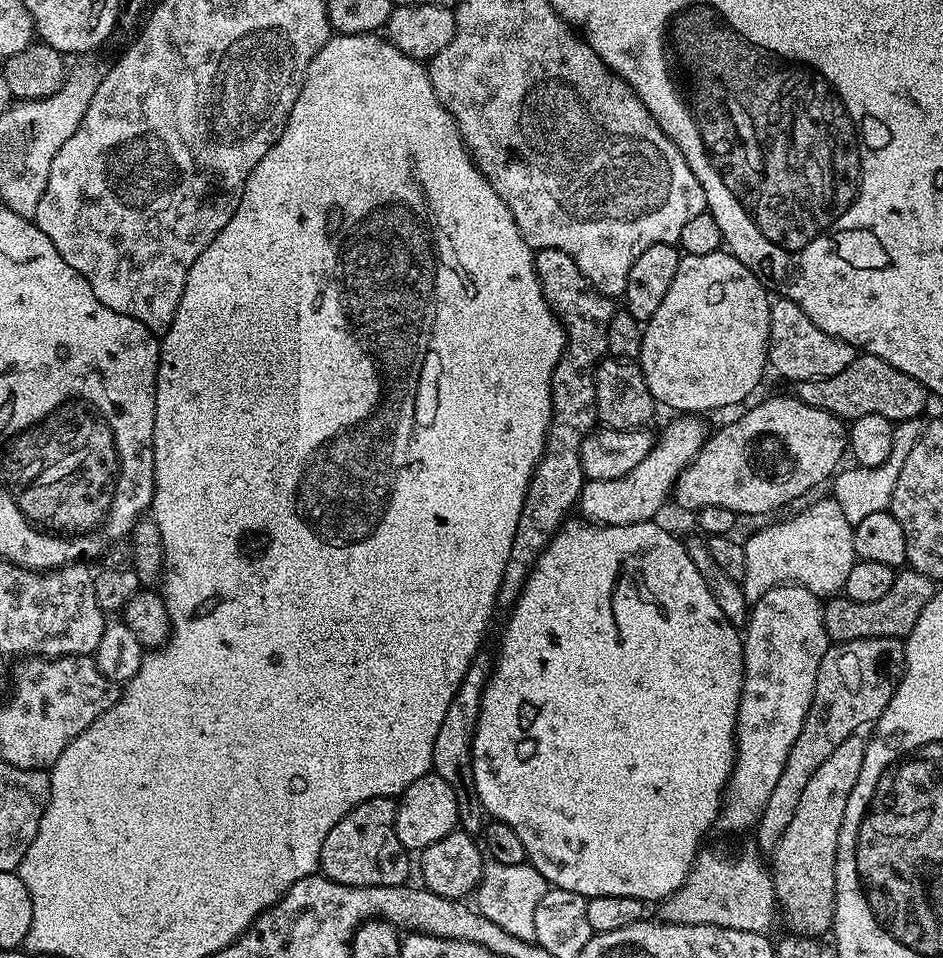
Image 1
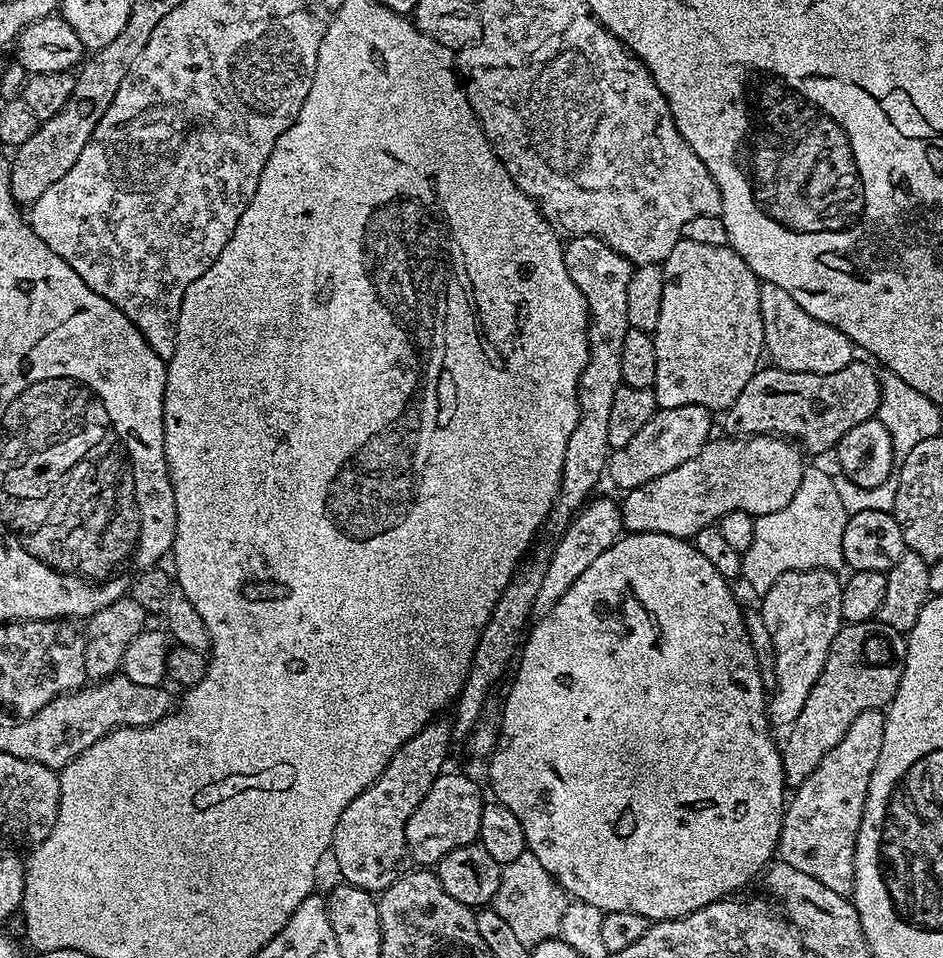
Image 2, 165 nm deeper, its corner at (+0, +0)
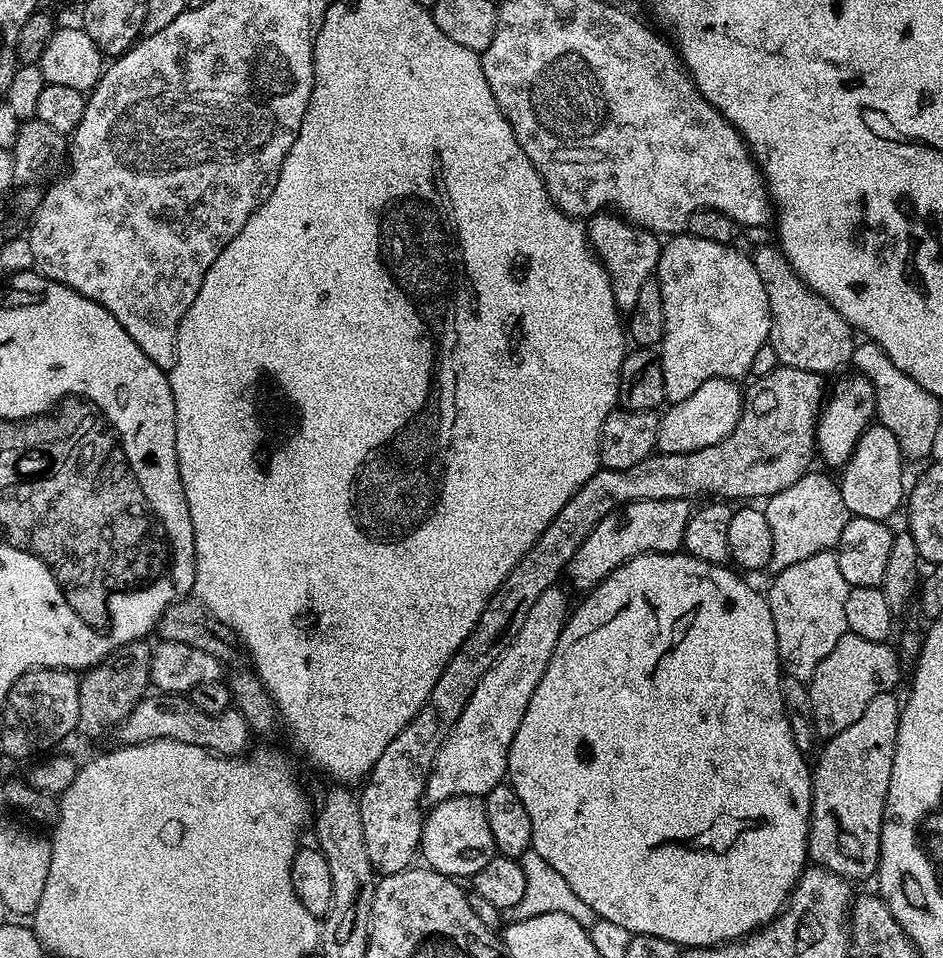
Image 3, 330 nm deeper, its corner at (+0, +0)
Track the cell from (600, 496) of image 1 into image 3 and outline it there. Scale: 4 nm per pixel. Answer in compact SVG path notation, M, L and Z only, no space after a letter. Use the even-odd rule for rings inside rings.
M553 586L542 590L538 602L534 602L526 622L522 622L522 630L514 634L514 642L502 650L502 654L482 674L482 682L474 686L474 694L470 694L470 702L466 702L466 710L458 718L458 722L450 730L446 742L442 742L442 750L438 750L438 758L434 758L434 766L424 786L424 794L429 805L440 804L455 796L487 796L494 786L505 783L508 774L508 755L514 742L514 734L518 734L518 726L522 726L522 714L526 714L526 706L530 706L530 698L534 698L534 690L538 690L538 682L542 682L542 674L546 674L546 666L550 666L550 658L554 654L554 646L558 646L558 638L562 634L564 624L570 615L568 596Z

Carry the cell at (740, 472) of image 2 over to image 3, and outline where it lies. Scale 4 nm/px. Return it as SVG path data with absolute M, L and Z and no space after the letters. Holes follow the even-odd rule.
M643 500L626 504L622 510L606 514L606 518L602 518L602 522L598 522L598 526L590 530L590 538L582 542L582 546L568 563L567 579L572 579L576 588L591 590L630 558L647 552L681 551L686 522L694 511L693 505L690 505L688 500Z

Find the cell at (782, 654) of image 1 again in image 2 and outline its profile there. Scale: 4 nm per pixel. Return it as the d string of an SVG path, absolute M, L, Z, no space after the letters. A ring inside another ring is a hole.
M824 568L802 570L801 572L787 572L776 579L774 586L770 586L768 592L763 593L761 600L764 601L758 604L758 611L760 611L766 626L770 629L770 638L774 642L774 654L778 654L778 666L776 667L778 686L771 689L768 696L768 718L777 729L781 728L781 730L784 730L796 721L798 714L802 714L802 706L806 706L806 697L810 695L810 690L814 690L814 682L818 682L818 674L822 674L822 666L826 666L826 658L830 654L830 646L834 642L838 630L842 627L842 621L844 620L844 615L842 614L842 580L837 573L828 572Z

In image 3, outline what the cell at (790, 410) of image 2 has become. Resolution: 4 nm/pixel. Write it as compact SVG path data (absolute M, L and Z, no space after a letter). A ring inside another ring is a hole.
M776 366L773 372L758 377L749 388L746 388L738 422L734 430L730 430L730 434L722 438L722 442L714 442L714 446L706 446L702 450L694 450L686 454L666 454L657 451L642 462L638 462L638 466L630 466L626 470L601 467L600 471L594 474L594 478L590 478L590 482L583 484L570 498L570 502L566 502L566 506L558 510L554 522L550 522L550 526L542 530L538 542L534 542L534 546L526 550L522 562L518 562L518 566L514 566L514 570L506 574L502 586L498 586L490 602L486 602L486 610L482 610L482 618L478 618L466 642L458 646L454 658L446 662L446 670L442 670L442 678L434 682L434 690L430 690L430 698L426 698L422 710L418 710L413 720L392 739L390 746L382 750L382 758L376 760L376 765L366 777L369 784L358 792L366 854L370 858L373 869L381 877L401 872L403 868L409 867L415 861L412 859L417 859L422 823L420 800L422 804L425 799L424 786L434 766L434 758L438 758L438 750L442 750L442 742L446 742L462 710L466 710L466 702L470 702L470 694L474 694L474 686L482 682L482 674L486 674L486 670L494 666L502 650L506 650L506 646L514 642L514 634L522 630L522 622L526 622L526 617L534 607L534 602L538 602L542 590L553 587L559 581L556 579L565 575L568 563L574 558L582 542L590 538L590 530L594 530L594 526L598 526L598 522L602 522L606 514L623 509L626 504L643 500L688 500L693 498L692 496L712 498L715 497L712 495L717 492L720 495L717 497L728 502L760 502L786 490L786 486L794 486L794 482L798 482L798 478L802 478L805 472L809 471L811 464L808 463L811 462L812 456L814 460L816 419L820 417L820 410L824 407L826 399L824 380L825 377L818 372Z

